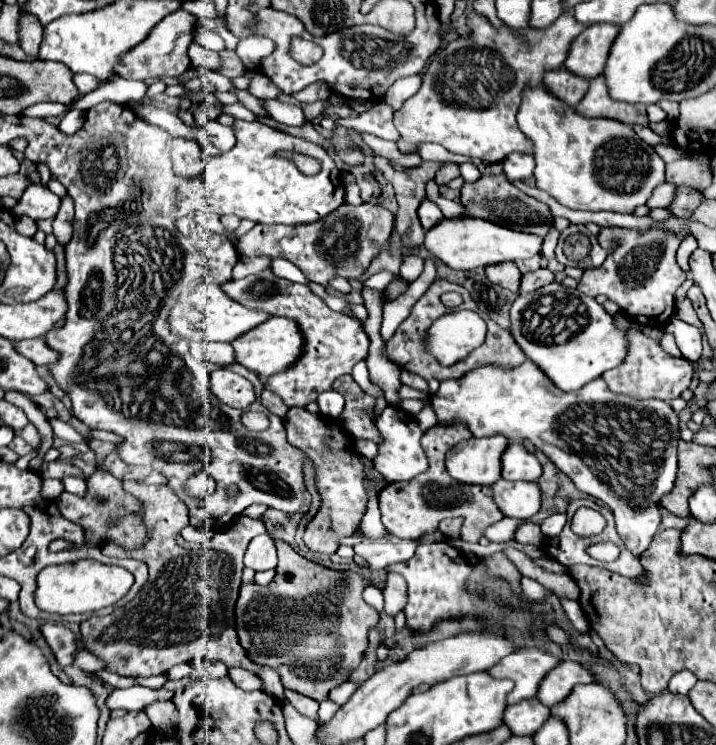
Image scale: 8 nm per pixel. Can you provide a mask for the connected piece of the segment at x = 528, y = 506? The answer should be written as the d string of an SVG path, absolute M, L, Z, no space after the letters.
M499 480L493 484L495 502L505 516L531 518L541 508L541 490L537 482L509 482Z

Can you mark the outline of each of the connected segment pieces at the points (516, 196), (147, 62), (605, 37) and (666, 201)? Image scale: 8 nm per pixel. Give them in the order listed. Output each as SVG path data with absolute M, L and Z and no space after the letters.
M483 176L475 184L465 182L465 186L461 188L459 202L465 210L465 216L485 218L485 220L491 220L495 224L503 224L513 230L545 236L553 226L553 216L549 212L549 206L523 194L521 190L517 190L505 176Z
M183 8L169 14L169 18L161 20L155 30L151 30L149 38L145 42L141 42L141 46L135 46L133 50L129 50L129 54L121 56L121 62L117 64L117 76L125 74L121 78L129 78L129 80L153 80L159 76L181 76L187 68L189 68L189 56L187 56L187 48L193 42L197 30L197 18L189 12L185 12Z
M591 24L573 40L571 52L565 60L565 68L573 70L573 74L581 74L583 78L597 78L605 70L611 44L617 38L617 34L617 24Z
M663 182L653 190L651 198L647 200L647 206L655 208L655 200L657 200L659 208L667 208L673 202L673 198L675 198L675 186L671 186L669 182Z

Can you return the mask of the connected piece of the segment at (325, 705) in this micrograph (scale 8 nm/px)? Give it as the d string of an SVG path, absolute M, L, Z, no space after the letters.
M331 700L321 702L321 708L319 708L319 716L321 716L321 720L323 720L323 722L329 722L329 720L335 716L335 712L337 712L339 708L341 708L341 706L335 704L335 702L331 702Z

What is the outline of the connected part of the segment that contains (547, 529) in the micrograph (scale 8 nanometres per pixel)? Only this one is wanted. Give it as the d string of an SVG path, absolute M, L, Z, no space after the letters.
M553 514L541 522L541 534L545 536L545 540L555 538L563 526L565 526L565 514Z

